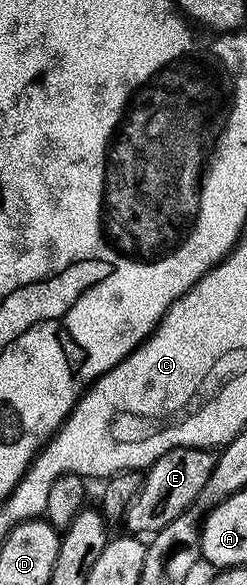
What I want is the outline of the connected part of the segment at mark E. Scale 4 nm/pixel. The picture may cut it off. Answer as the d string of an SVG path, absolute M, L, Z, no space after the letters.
M173 446L164 452L155 462L149 463L143 476L143 486L130 503L127 504L124 525L134 536L147 530L153 536L158 531L168 528L176 516L180 516L200 496L204 484L208 484L208 476L212 476L212 468L216 468L217 453L213 449L200 446Z

